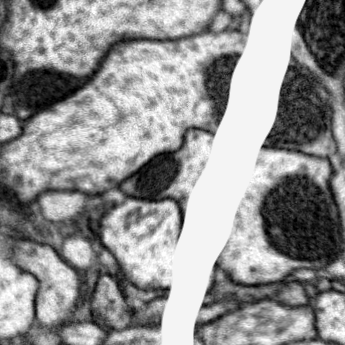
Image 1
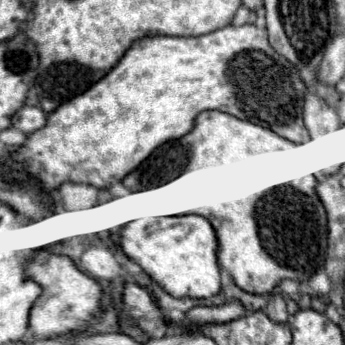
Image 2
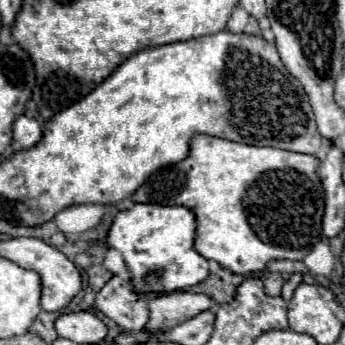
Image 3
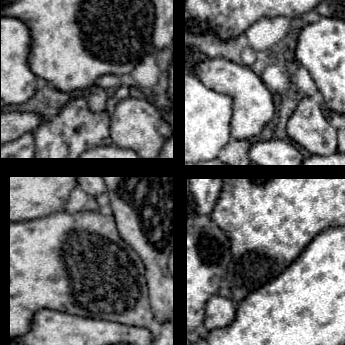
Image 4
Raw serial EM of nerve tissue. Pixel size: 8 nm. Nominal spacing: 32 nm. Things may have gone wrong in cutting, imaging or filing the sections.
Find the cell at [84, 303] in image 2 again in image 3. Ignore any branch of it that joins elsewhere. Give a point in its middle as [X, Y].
[62, 282]

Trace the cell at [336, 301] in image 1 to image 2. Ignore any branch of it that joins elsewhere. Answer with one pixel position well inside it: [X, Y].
[318, 343]

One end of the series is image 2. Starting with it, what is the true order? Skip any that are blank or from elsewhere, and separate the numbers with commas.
2, 1, 4, 3

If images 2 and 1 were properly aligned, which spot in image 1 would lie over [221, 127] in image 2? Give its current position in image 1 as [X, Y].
[205, 145]

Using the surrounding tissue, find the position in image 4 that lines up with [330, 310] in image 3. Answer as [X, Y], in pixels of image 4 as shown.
[153, 124]

